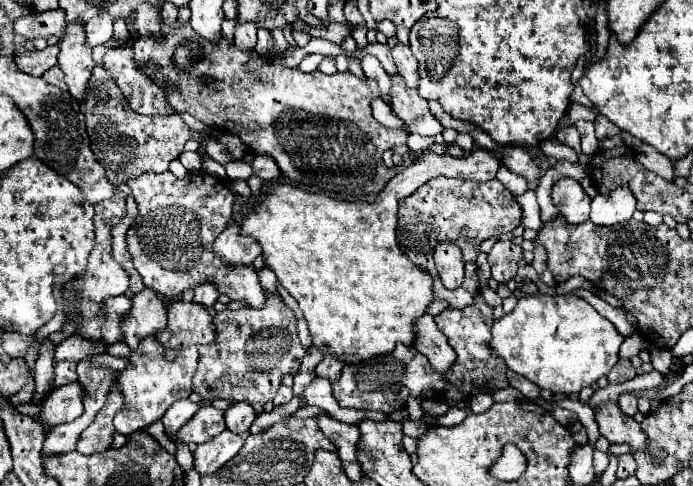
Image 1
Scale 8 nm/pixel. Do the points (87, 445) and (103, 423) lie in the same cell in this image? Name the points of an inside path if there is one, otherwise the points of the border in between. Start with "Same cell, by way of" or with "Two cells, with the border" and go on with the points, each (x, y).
Same cell, by way of (91, 433)

